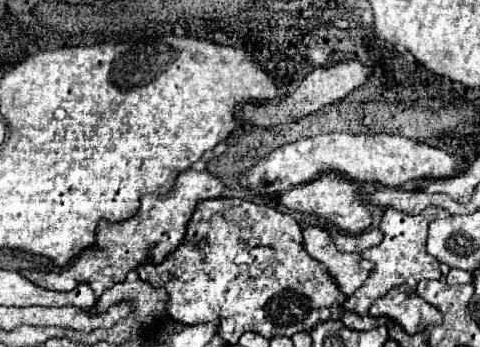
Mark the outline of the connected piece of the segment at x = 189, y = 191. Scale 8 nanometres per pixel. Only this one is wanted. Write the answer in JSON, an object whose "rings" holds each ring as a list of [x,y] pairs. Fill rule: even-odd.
{"rings":[[[185,170],[177,176],[175,186],[167,194],[143,196],[141,208],[133,218],[115,222],[115,224],[101,220],[99,228],[97,228],[99,248],[85,250],[69,270],[63,270],[59,274],[55,274],[55,272],[43,274],[43,272],[25,270],[23,274],[37,286],[43,286],[49,290],[59,290],[59,292],[67,292],[67,290],[75,288],[79,282],[87,282],[95,290],[95,296],[99,298],[103,294],[103,290],[111,288],[115,282],[123,282],[129,270],[135,270],[137,266],[141,266],[145,262],[161,264],[163,258],[183,242],[185,226],[187,226],[197,202],[205,200],[205,198],[219,198],[223,194],[223,190],[225,190],[225,184],[215,174],[211,174],[207,170],[203,170],[203,172]]]}

